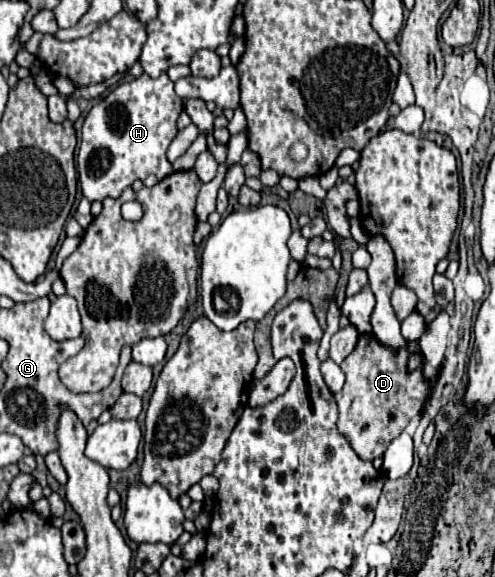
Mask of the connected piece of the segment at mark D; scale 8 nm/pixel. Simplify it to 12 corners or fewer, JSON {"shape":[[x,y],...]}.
{"shape":[[359,335],[337,429],[373,461],[425,409],[425,357]]}

